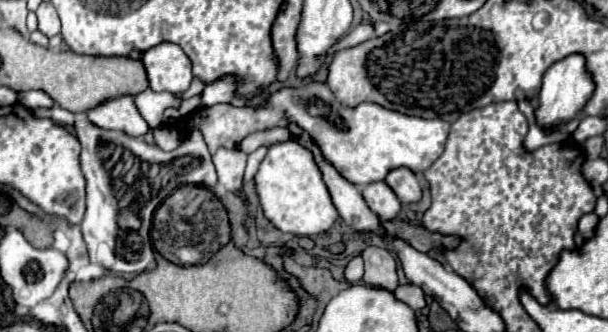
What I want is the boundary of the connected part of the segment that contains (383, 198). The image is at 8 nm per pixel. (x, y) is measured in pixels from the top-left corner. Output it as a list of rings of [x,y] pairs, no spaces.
[[[379,181],[375,185],[365,185],[361,189],[361,193],[363,193],[363,199],[367,201],[369,209],[373,213],[377,213],[381,219],[393,221],[393,219],[399,217],[399,213],[401,213],[401,201],[397,201],[393,189],[387,183]]]

